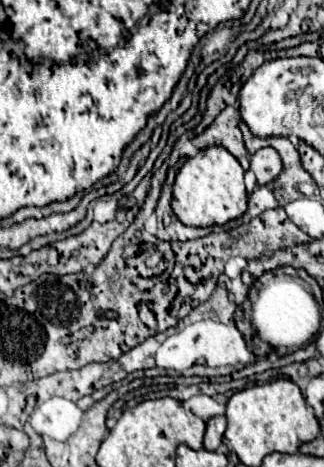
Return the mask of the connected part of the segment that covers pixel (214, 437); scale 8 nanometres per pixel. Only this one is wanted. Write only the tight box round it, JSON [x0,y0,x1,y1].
[204,417,226,451]

